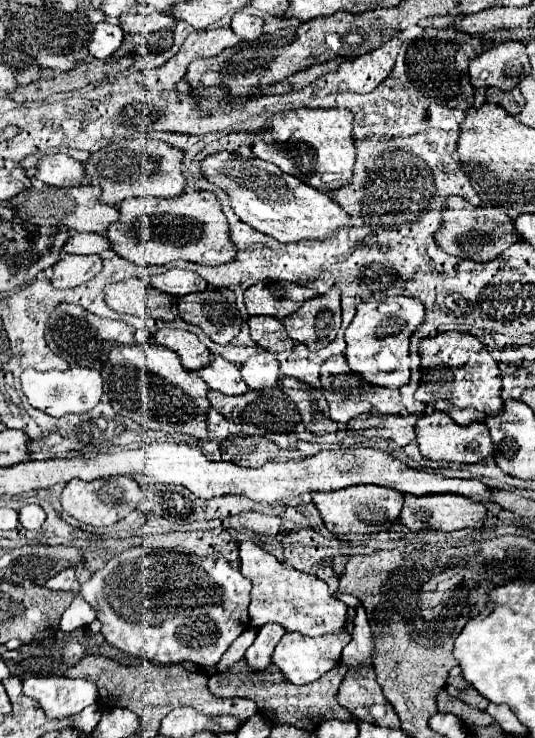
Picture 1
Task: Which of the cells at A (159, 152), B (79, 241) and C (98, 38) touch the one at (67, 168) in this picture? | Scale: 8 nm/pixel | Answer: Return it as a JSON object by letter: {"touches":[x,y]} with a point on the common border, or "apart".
{"A":{"touches":[84,174]},"B":"apart","C":"apart"}

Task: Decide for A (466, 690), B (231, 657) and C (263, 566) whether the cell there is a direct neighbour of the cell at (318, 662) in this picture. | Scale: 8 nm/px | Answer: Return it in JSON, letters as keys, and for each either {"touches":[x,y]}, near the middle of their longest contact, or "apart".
{"A":"apart","B":"apart","C":{"touches":[314,635]}}

